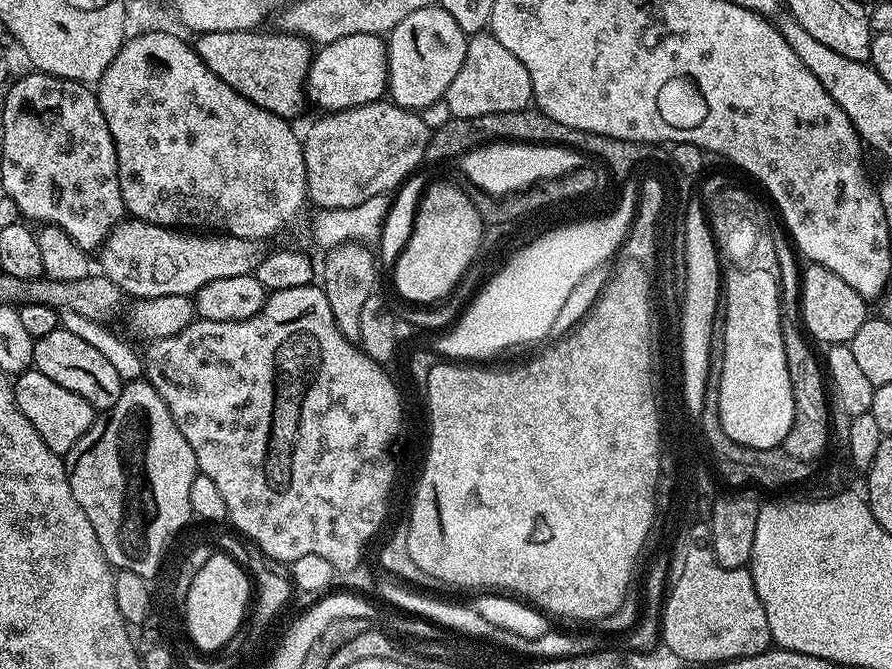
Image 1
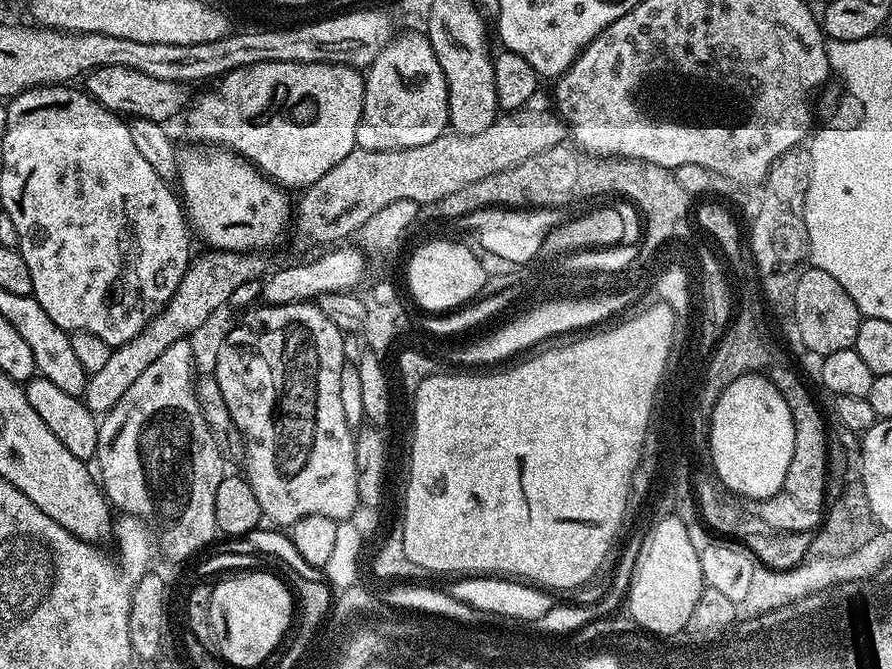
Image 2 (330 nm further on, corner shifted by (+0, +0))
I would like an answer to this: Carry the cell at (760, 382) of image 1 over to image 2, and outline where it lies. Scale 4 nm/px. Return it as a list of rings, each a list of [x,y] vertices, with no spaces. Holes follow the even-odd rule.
[[[745,374],[734,378],[734,382],[730,382],[724,387],[724,392],[717,398],[716,404],[713,406],[708,434],[708,447],[712,455],[715,479],[723,487],[727,488],[729,492],[737,496],[743,496],[746,499],[768,499],[772,495],[778,495],[782,492],[784,483],[786,482],[786,470],[790,470],[790,458],[794,454],[794,422],[790,418],[790,406],[786,406],[782,394],[776,389],[772,380],[763,374]]]

